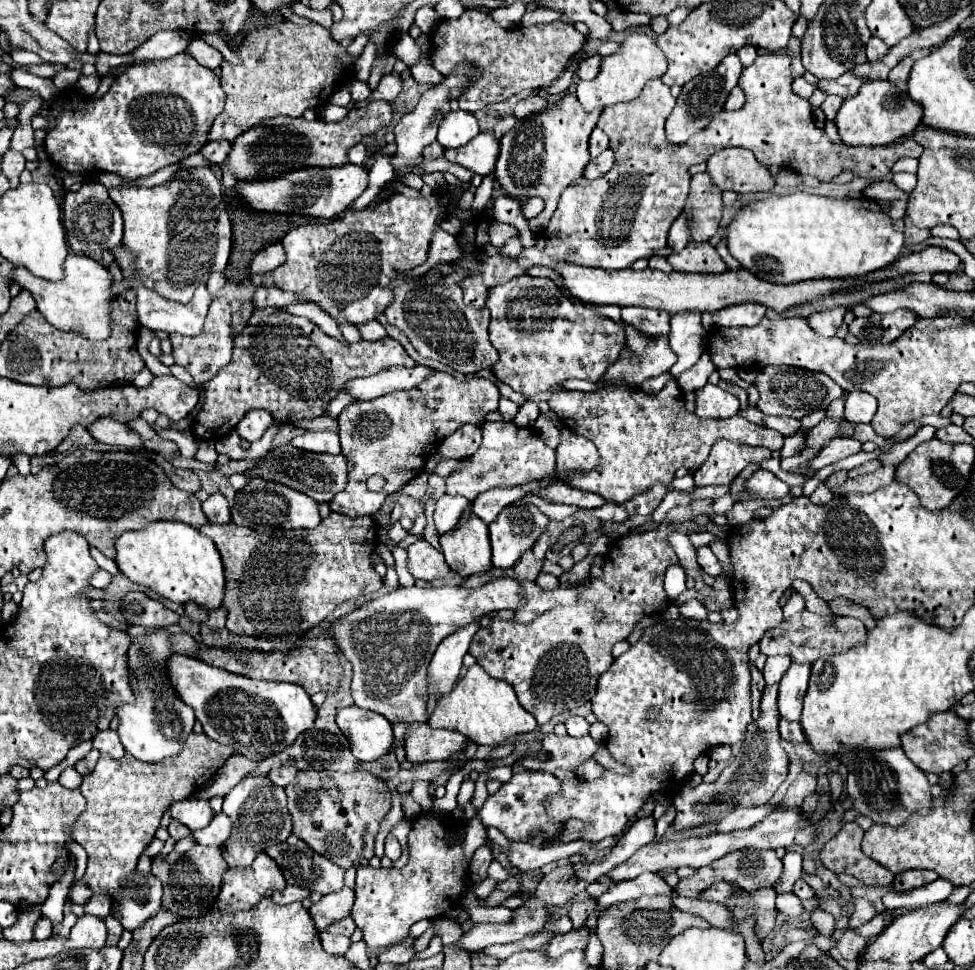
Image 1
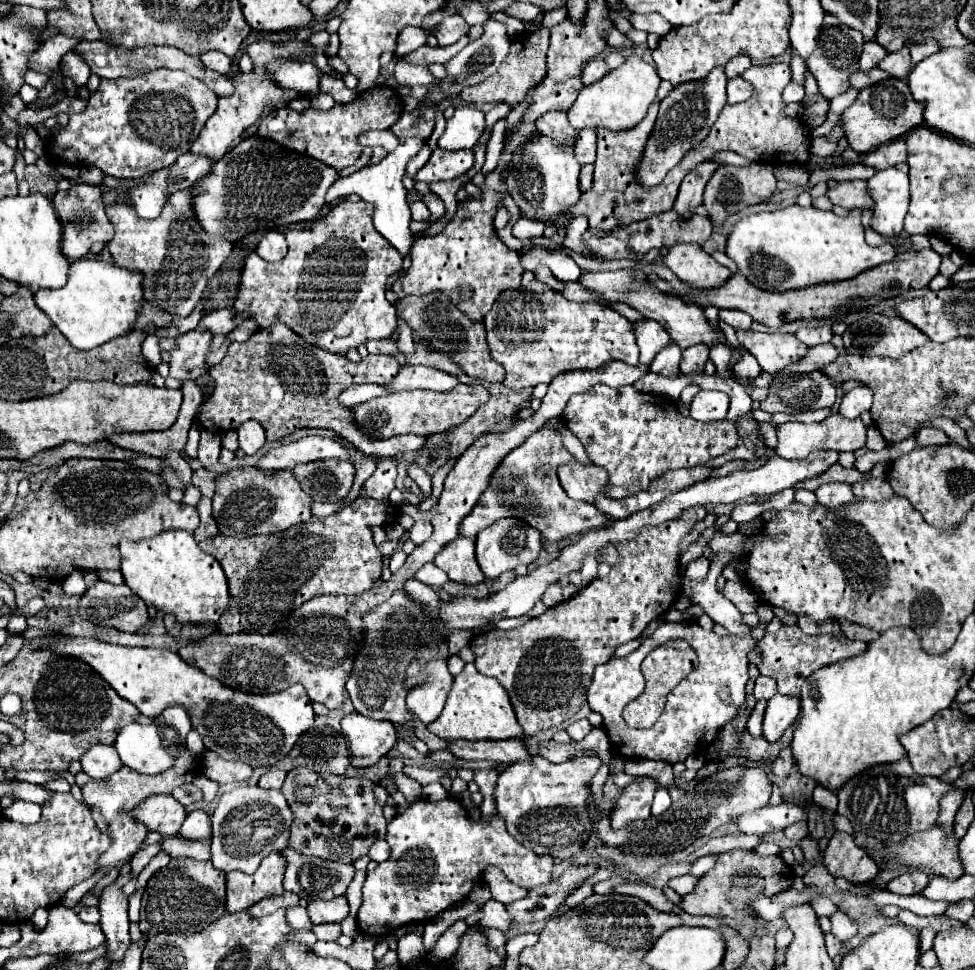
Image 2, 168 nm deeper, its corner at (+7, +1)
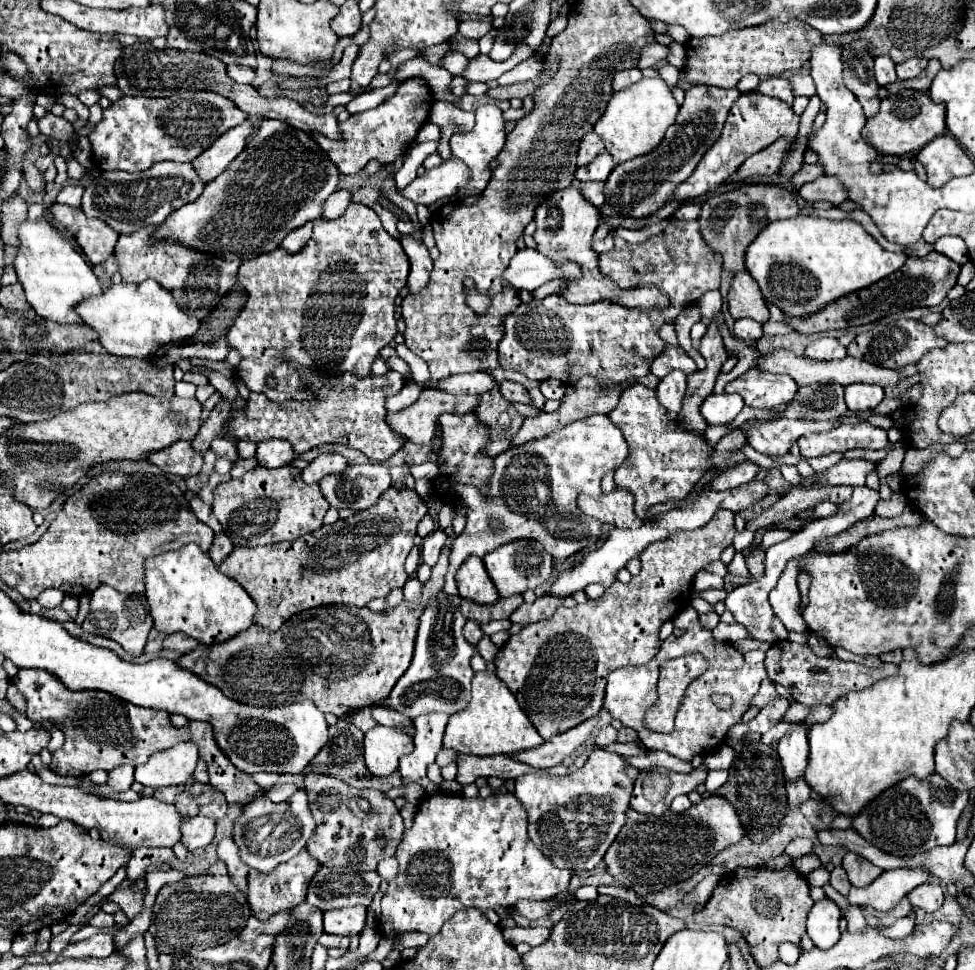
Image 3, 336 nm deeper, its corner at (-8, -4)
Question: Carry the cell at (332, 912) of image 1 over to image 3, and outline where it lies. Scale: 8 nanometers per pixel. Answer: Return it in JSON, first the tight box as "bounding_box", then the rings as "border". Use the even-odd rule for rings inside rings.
{"bounding_box":[323,907,365,935],"border":[[[345,907],[345,909],[331,909],[323,913],[325,933],[333,935],[357,935],[365,927],[365,907]]]}

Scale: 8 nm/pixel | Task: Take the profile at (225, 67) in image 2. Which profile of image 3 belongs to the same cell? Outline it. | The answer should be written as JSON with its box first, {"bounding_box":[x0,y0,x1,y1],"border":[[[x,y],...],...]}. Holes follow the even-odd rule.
{"bounding_box":[227,65,255,83],"border":[[[227,65],[227,73],[237,83],[251,83],[255,79],[255,71],[251,67],[243,67],[243,65]]]}

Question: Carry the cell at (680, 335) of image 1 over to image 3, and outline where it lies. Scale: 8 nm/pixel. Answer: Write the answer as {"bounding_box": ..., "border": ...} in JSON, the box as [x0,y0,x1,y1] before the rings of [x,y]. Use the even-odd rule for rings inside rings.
{"bounding_box":[657,371,687,417],"border":[[[669,371],[667,377],[663,377],[657,387],[657,399],[667,409],[669,415],[677,417],[685,399],[685,391],[687,391],[687,377],[683,375],[683,371]]]}

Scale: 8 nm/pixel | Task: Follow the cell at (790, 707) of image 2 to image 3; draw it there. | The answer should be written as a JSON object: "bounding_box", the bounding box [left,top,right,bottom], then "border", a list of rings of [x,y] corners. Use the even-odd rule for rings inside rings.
{"bounding_box":[777,723,809,781],"border":[[[793,723],[793,727],[781,737],[781,741],[777,743],[777,753],[783,763],[785,779],[787,781],[799,779],[807,767],[807,755],[809,755],[807,731],[801,723]]]}

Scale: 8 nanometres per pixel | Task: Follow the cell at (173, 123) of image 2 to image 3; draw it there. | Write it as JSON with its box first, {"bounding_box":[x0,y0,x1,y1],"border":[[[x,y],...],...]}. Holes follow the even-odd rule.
{"bounding_box":[89,91,245,171],"border":[[[189,91],[185,99],[181,97],[159,97],[159,99],[147,99],[147,97],[121,97],[119,101],[111,103],[103,111],[103,119],[91,129],[89,141],[93,149],[93,159],[101,171],[147,171],[159,161],[175,161],[185,163],[199,157],[219,135],[223,135],[227,129],[239,125],[245,121],[245,113],[227,97],[215,93],[215,91]]]}

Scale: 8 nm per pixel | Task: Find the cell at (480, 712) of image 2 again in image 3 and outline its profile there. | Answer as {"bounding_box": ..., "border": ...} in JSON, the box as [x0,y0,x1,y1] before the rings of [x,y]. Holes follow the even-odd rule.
{"bounding_box":[443,671,543,755],"border":[[[479,671],[473,677],[473,693],[471,703],[463,711],[451,715],[443,747],[455,749],[457,753],[469,755],[497,755],[497,753],[515,753],[531,747],[539,747],[543,743],[541,735],[529,723],[527,715],[521,711],[515,695],[503,685],[495,673]]]}

